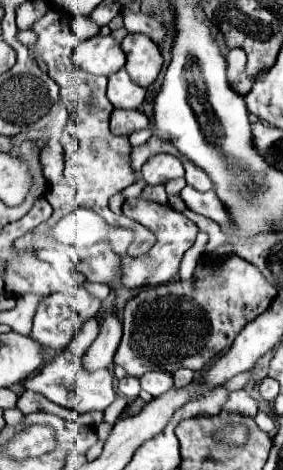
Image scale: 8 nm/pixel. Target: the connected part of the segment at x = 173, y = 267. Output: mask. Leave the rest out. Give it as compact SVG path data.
M140 197L136 199L126 199L122 205L122 211L128 219L144 225L146 229L150 229L156 235L156 245L154 249L138 259L132 259L128 255L120 255L122 259L122 285L124 287L144 287L144 285L160 285L166 281L172 281L178 277L178 269L180 269L180 261L186 249L190 249L194 245L198 227L184 217L182 213L176 213L174 209L160 205L160 203L152 203L152 201L144 201Z

